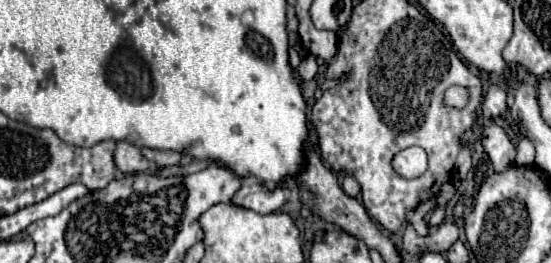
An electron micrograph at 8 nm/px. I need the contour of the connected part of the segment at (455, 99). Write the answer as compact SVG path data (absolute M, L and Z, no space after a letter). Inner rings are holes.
M450 87L444 93L444 105L452 107L452 109L462 109L466 103L470 101L470 93L466 87Z

